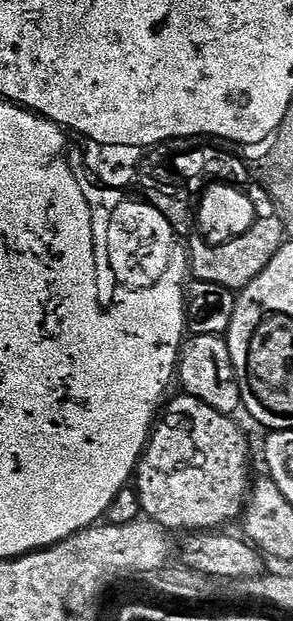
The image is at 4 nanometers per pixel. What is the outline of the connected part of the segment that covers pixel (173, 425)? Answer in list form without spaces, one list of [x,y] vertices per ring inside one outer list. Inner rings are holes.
[[[178,396],[158,415],[157,421],[154,423],[153,429],[150,431],[147,439],[146,447],[135,467],[133,475],[133,487],[139,493],[139,506],[144,510],[146,517],[150,519],[156,527],[162,528],[164,531],[171,530],[199,530],[198,532],[215,532],[226,522],[231,522],[240,517],[241,511],[245,506],[245,499],[249,494],[249,482],[247,486],[247,438],[231,423],[232,419],[226,414],[217,412],[213,408],[209,408],[204,402],[198,402],[196,398],[186,396]]]

